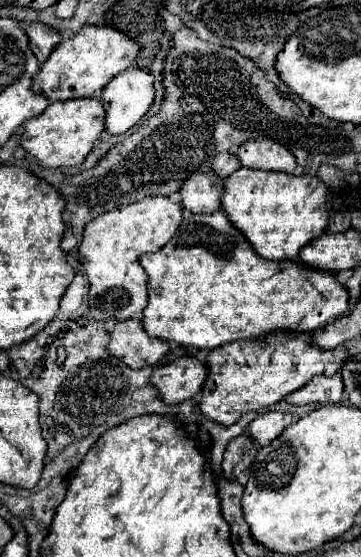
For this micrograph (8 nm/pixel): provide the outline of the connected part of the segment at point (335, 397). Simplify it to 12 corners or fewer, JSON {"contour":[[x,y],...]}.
{"contour":[[315,375],[287,403],[339,403],[343,379]]}

